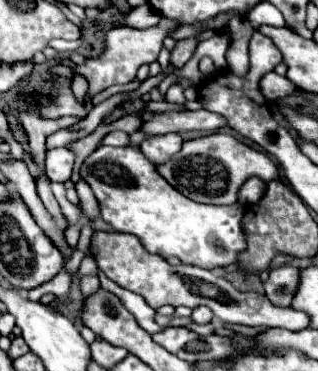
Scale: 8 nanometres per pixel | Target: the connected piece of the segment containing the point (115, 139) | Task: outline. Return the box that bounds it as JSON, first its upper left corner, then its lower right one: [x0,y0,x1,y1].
[102,131,133,147]

